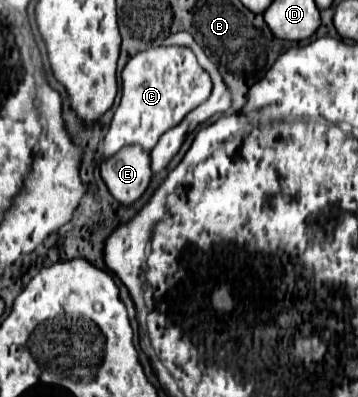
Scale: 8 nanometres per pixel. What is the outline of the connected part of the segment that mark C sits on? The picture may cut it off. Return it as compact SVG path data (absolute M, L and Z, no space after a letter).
M158 46L138 52L122 70L122 98L114 112L114 120L110 122L110 130L104 136L104 158L110 158L122 146L132 144L138 144L144 152L150 152L158 138L172 126L180 124L190 110L206 102L210 92L210 74L204 72L194 52L190 52L186 46Z

